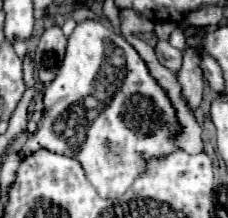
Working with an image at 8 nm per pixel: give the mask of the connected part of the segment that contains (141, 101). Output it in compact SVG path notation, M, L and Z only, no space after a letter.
M82 21L68 37L62 67L56 79L44 91L44 117L40 119L38 129L24 141L22 153L32 155L38 149L50 149L54 153L70 155L82 163L90 183L102 197L118 199L130 187L134 177L142 173L148 157L176 151L176 145L172 143L174 133L178 133L174 107L170 107L170 101L166 95L162 95L158 83L150 79L146 63L140 59L134 47L130 47L120 33L108 29L106 25L98 21Z

